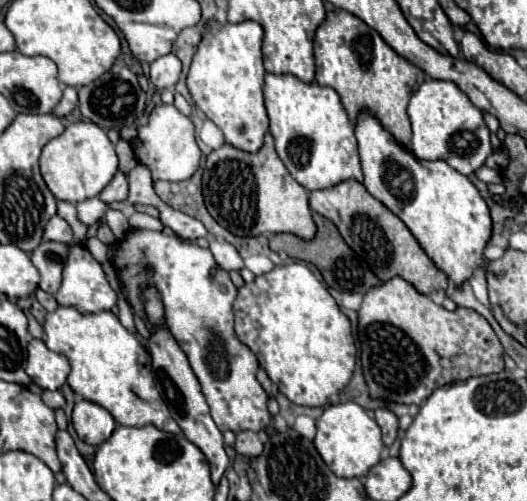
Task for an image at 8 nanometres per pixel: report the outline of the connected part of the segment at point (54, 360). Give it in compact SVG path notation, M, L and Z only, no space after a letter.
M32 339L28 343L26 373L38 387L56 391L66 383L70 363L64 355L50 351L42 339Z

